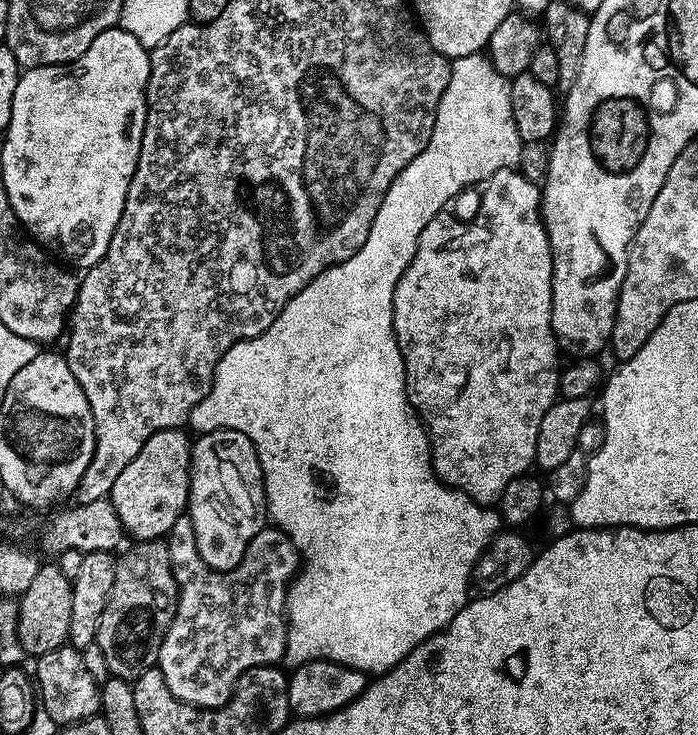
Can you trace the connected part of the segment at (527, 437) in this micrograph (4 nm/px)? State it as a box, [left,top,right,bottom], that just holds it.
[392,167,558,505]

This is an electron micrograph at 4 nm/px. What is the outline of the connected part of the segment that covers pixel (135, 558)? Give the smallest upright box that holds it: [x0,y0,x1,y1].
[95,539,174,682]

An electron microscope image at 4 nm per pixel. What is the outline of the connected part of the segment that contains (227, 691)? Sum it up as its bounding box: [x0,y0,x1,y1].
[158,526,298,708]

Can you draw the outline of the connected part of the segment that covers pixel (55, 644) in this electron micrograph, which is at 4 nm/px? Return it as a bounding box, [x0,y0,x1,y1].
[17,563,72,658]

